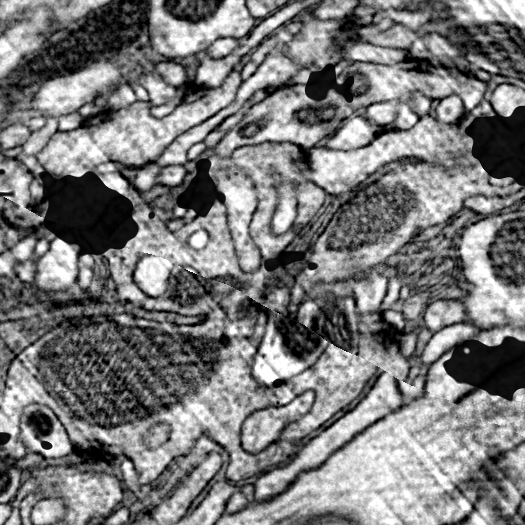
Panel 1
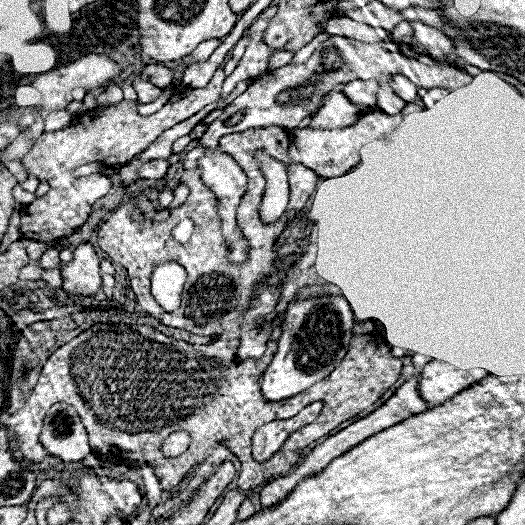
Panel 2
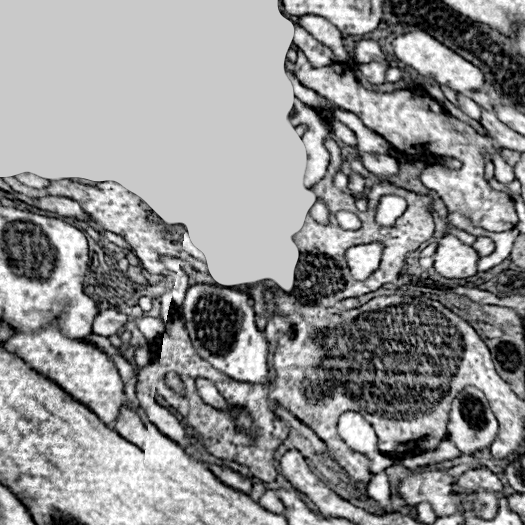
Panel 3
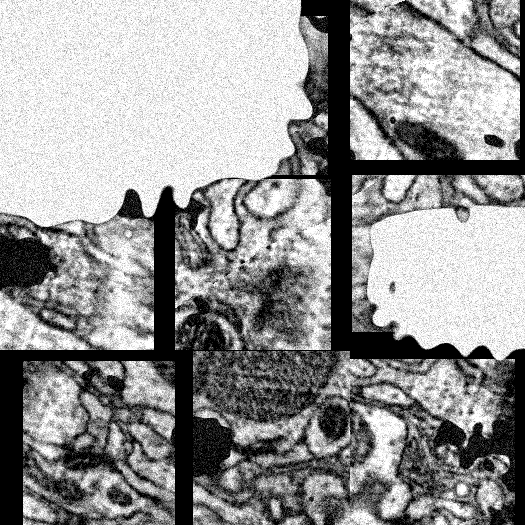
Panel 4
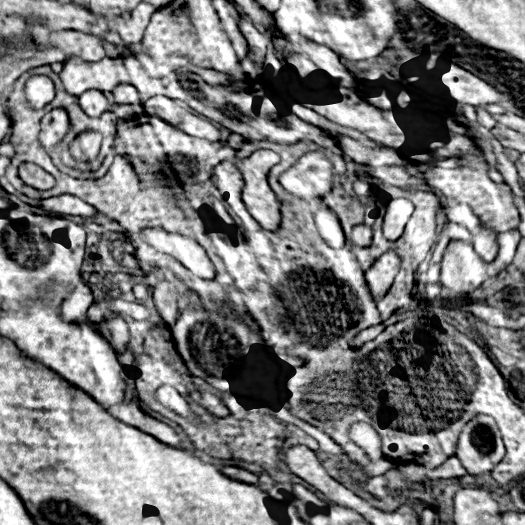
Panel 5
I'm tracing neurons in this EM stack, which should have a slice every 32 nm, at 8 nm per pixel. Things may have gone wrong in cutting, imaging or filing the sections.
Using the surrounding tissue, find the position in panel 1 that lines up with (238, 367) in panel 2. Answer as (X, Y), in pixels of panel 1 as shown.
(226, 349)

